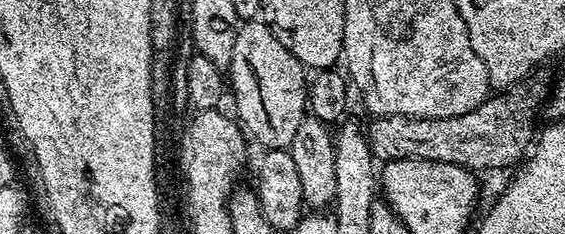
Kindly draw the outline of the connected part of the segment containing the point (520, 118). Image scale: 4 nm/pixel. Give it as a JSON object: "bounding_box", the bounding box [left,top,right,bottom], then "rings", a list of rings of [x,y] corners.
{"bounding_box":[365,80,549,171],"rings":[[[535,80],[520,83],[510,91],[488,96],[487,100],[481,103],[481,107],[468,113],[457,113],[453,117],[393,115],[368,120],[365,132],[371,154],[379,163],[400,161],[412,157],[418,161],[459,165],[462,169],[472,171],[507,169],[510,165],[515,164],[518,166],[524,160],[537,133],[534,121],[535,108],[538,105],[540,108],[544,104],[545,94],[549,89],[548,82],[546,84],[543,81]]]}

